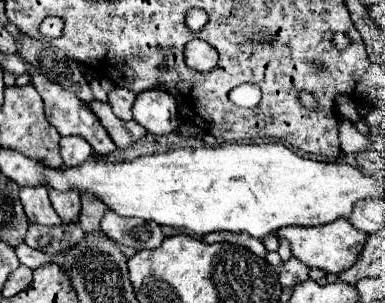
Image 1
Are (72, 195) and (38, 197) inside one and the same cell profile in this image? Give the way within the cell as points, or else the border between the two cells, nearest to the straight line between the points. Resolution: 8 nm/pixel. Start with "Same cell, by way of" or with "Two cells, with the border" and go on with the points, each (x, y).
Two cells, with the border (45, 186), (49, 194), (50, 202), (52, 203), (52, 206), (54, 207), (56, 214), (60, 216), (60, 218), (62, 219), (63, 223)

